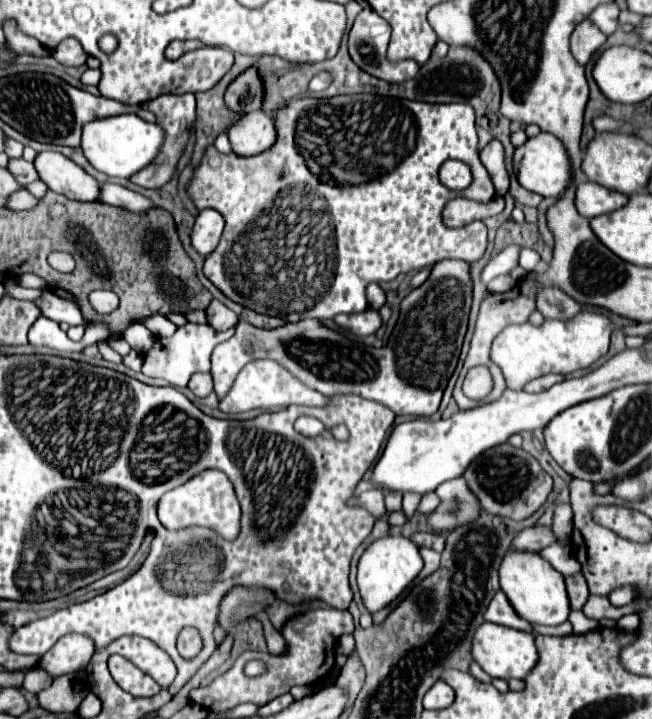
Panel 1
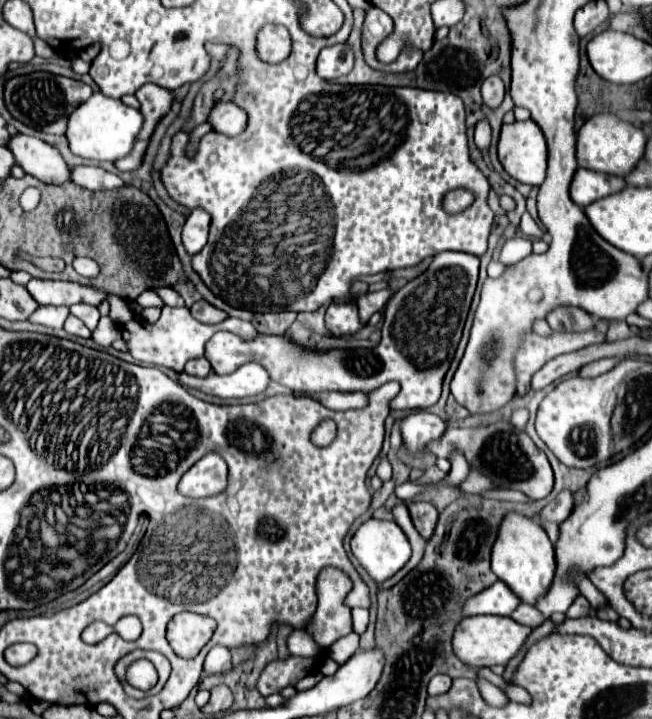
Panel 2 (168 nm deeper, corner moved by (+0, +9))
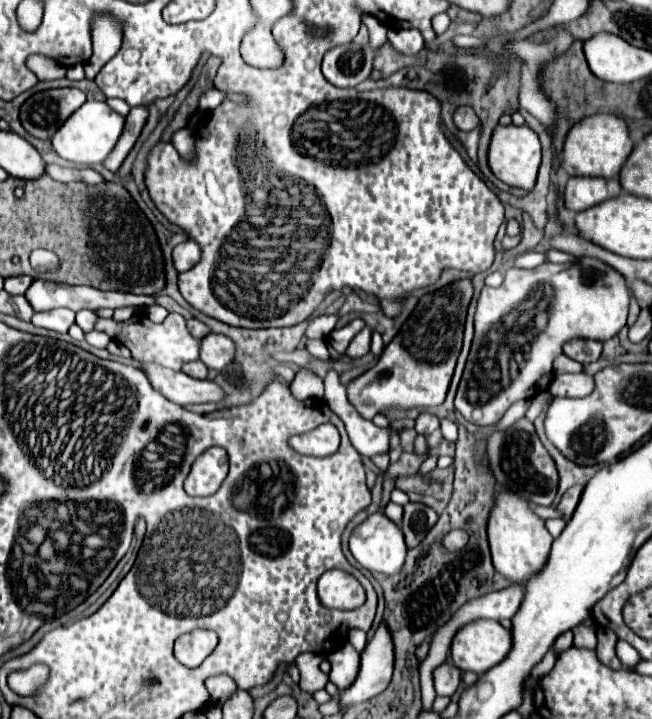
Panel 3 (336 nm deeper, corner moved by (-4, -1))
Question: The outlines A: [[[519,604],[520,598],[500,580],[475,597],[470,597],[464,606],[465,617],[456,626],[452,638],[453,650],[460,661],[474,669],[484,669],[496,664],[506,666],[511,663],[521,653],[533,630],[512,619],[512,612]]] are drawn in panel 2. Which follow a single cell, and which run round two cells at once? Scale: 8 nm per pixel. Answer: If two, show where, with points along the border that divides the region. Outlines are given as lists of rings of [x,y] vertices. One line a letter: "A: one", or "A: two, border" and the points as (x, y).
A: two, border (465, 617), (475, 614), (507, 615), (510, 617)

